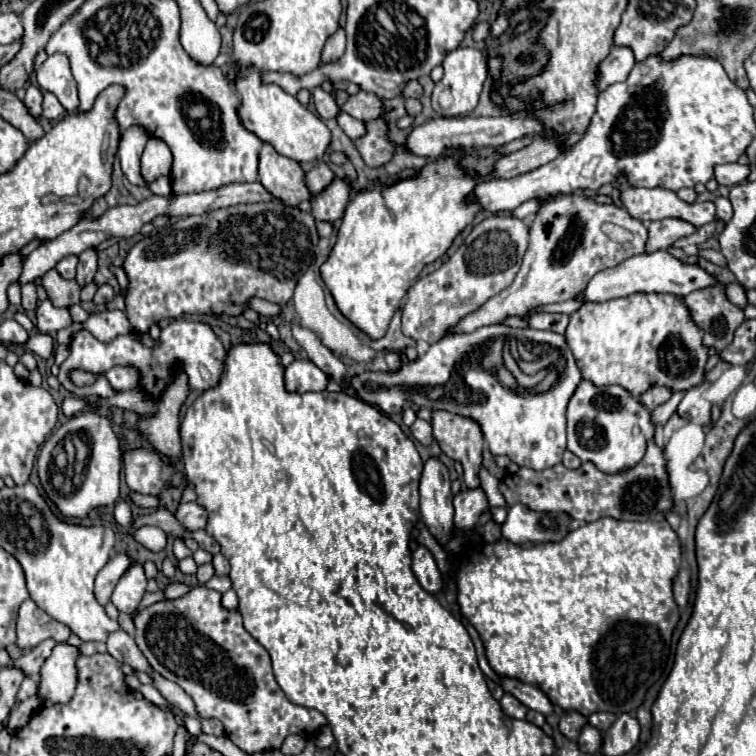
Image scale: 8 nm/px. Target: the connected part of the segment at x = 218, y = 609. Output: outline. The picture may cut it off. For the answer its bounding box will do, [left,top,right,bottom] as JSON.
[134,586,326,752]

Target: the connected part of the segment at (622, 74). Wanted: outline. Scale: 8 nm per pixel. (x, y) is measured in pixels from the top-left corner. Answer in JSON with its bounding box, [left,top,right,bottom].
[598,46,636,90]

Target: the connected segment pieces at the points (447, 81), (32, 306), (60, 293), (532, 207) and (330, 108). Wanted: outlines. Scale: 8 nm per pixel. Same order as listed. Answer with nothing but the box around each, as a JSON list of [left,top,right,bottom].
[[432,48,486,116],[22,284,38,310],[42,268,80,306],[512,200,542,224],[312,88,340,120]]

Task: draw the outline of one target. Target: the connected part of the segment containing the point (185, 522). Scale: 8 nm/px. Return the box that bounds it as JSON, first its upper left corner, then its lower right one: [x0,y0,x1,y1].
[174,502,208,532]

